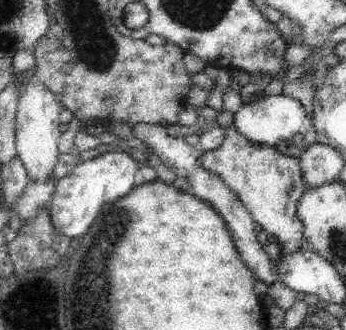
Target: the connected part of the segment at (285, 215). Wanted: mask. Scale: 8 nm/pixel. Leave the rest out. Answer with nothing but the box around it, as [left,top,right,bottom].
[200,110,306,254]

